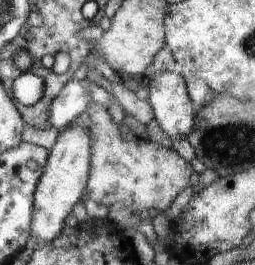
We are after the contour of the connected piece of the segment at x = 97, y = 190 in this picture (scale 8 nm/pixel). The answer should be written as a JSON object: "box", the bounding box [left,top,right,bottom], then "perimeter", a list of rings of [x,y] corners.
{"box":[71,101,193,213],"perimeter":[[[94,101],[71,125],[83,123],[92,133],[92,170],[86,198],[107,206],[122,202],[122,208],[140,213],[144,208],[166,212],[182,190],[193,184],[193,164],[181,152],[159,143],[144,143],[137,138],[123,138],[120,126],[113,122],[108,109]]]}

